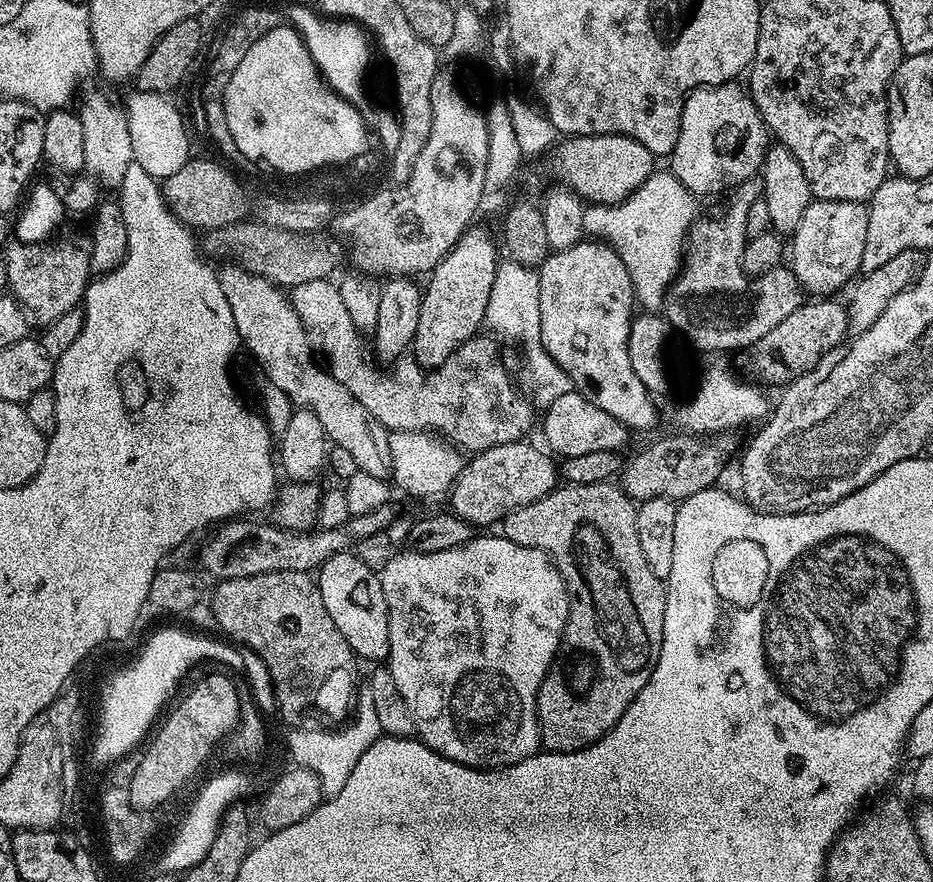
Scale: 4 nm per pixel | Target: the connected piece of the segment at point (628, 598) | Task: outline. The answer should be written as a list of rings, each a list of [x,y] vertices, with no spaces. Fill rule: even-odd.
[[[616,482],[569,484],[553,488],[550,494],[508,512],[502,534],[510,542],[527,548],[541,548],[552,559],[568,588],[568,621],[560,648],[548,668],[536,695],[540,743],[550,752],[573,752],[601,740],[626,714],[642,686],[656,669],[662,650],[662,626],[666,618],[665,581],[656,577],[646,563],[638,542],[636,504]]]

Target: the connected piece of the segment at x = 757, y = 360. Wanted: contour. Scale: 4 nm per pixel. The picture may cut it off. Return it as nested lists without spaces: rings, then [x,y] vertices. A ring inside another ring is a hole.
[[[816,298],[813,301],[813,304],[801,304],[794,310],[794,314],[790,314],[790,318],[774,326],[770,334],[758,338],[746,349],[749,372],[747,375],[753,381],[761,385],[787,386],[795,377],[814,370],[814,366],[818,366],[818,362],[822,362],[822,358],[830,354],[830,350],[839,348],[849,339],[847,307],[841,301],[839,304],[836,298]]]

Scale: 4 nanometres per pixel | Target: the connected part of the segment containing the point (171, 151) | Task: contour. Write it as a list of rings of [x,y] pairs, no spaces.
[[[133,91],[133,96],[126,100],[128,125],[130,126],[130,142],[135,163],[142,165],[150,175],[163,178],[182,170],[182,166],[190,158],[188,152],[188,132],[184,129],[184,120],[180,112],[171,104],[167,95],[158,92]]]

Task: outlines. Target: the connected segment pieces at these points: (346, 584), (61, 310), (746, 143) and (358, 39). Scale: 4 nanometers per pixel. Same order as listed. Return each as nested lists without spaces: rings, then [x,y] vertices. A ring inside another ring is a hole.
[[[349,551],[336,553],[321,564],[318,569],[318,583],[322,602],[326,602],[326,610],[330,613],[330,618],[334,618],[334,626],[342,630],[342,638],[346,638],[357,657],[361,661],[387,661],[390,626],[388,607],[382,594],[379,575],[372,572],[370,566],[366,566],[366,562],[362,562]]]
[[[87,235],[59,238],[57,237],[50,243],[25,243],[14,238],[5,245],[3,251],[3,256],[7,259],[7,291],[16,297],[17,302],[23,306],[29,317],[35,323],[37,320],[37,325],[40,326],[54,322],[54,318],[62,318],[62,314],[66,314],[66,310],[77,307],[84,299],[84,291],[88,289],[92,276],[91,239]]]
[[[729,82],[714,84],[711,88],[693,88],[684,97],[680,133],[670,157],[670,171],[697,198],[727,193],[763,169],[770,133],[751,95],[738,85]]]
[[[304,4],[287,6],[286,13],[287,23],[303,38],[304,45],[329,87],[354,105],[362,119],[367,120],[368,108],[373,105],[364,86],[364,78],[370,62],[370,50],[372,51],[367,32],[352,21],[324,17],[319,11],[314,8],[312,10]]]

